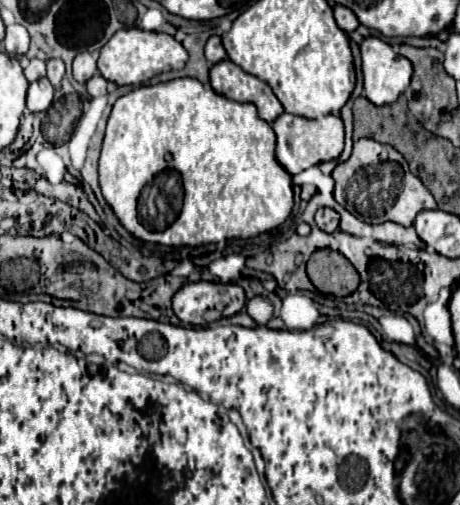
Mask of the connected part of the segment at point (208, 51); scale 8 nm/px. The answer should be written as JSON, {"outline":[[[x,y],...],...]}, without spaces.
{"outline":[[[211,36],[211,38],[207,40],[207,44],[205,44],[205,58],[207,58],[207,62],[209,62],[211,66],[227,58],[227,52],[225,52],[219,36]]]}

